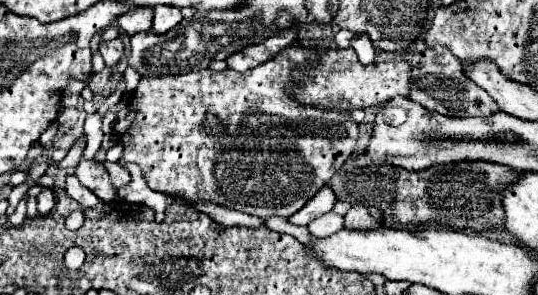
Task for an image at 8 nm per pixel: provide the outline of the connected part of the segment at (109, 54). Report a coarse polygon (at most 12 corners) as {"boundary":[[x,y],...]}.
{"boundary":[[122,39],[100,41],[100,55],[108,67],[122,57]]}

